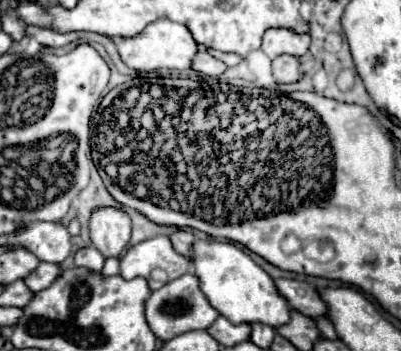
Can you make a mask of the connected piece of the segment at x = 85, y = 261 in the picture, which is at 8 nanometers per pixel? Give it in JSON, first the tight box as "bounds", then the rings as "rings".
{"bounds":[75,247,105,273],"rings":[[[83,247],[75,253],[75,267],[85,267],[89,271],[99,273],[103,269],[105,257],[95,247]]]}

